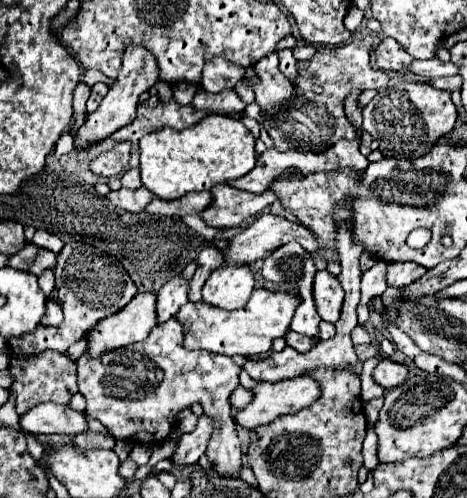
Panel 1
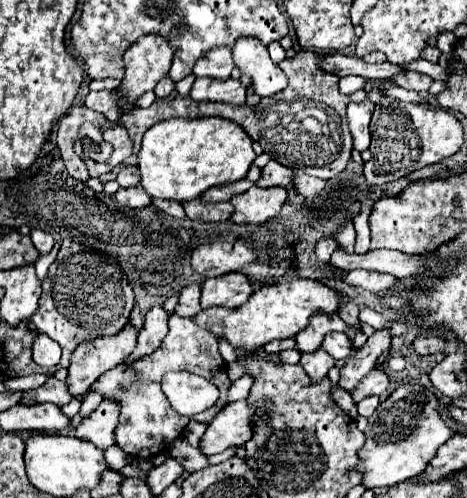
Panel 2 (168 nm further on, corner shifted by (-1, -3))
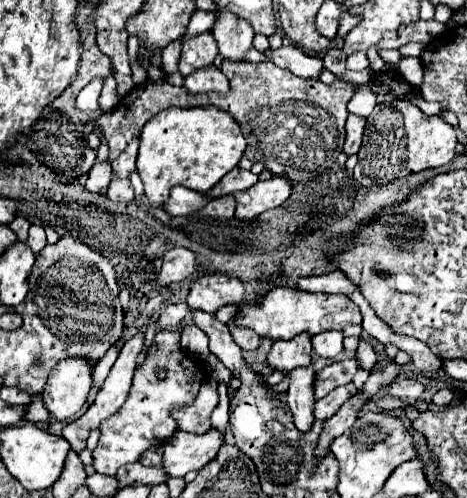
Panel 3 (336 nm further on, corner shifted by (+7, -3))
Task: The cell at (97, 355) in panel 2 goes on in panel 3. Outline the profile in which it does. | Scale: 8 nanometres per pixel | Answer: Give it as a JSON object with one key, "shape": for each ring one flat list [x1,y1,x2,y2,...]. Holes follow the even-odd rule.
{"shape":[[66,357,50,373,44,403,54,419,68,419,86,403,94,367,86,357]]}

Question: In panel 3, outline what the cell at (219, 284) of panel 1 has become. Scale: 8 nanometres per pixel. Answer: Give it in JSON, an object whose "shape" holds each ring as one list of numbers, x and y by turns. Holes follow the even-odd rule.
{"shape":[[210,273,192,283,188,305,206,313,216,313,224,305,238,305,244,299,244,285,240,279,226,273]]}

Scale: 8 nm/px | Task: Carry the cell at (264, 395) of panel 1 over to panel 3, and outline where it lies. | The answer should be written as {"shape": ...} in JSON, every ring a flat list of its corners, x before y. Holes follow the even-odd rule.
{"shape":[[214,427,202,435,176,431,164,445,164,467,170,473,168,477,184,477,192,469,202,469,216,457,222,445,224,435]]}

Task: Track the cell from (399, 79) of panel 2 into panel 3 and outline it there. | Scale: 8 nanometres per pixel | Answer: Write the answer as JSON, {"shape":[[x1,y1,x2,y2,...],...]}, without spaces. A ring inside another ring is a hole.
{"shape":[[362,85,362,87,358,87,358,93,352,95,352,99,348,103,348,111,368,117,376,105,376,97,378,95,370,89,370,85]]}

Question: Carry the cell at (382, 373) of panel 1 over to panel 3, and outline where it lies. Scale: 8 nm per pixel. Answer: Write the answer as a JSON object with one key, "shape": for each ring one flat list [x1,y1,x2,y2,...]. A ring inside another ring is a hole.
{"shape":[[342,385,342,387,332,389,326,397,322,397,322,399,316,401,314,417,316,417,316,419,330,419,330,417,340,409,340,405,342,405,348,397,352,397,352,395,354,395,354,387,350,389,348,385]]}

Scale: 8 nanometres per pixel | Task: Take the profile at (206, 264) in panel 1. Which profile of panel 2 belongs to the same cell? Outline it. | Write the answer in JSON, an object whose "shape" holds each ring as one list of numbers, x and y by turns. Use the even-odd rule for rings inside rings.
{"shape":[[190,285,180,293,174,313,180,315,180,317,194,317,200,311,202,311,202,307,200,307,200,287]]}

